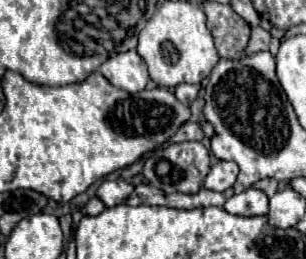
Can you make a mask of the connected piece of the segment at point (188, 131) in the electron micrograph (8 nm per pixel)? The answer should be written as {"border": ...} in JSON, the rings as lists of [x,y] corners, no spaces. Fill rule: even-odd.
{"border":[[[187,122],[181,126],[181,130],[171,138],[171,142],[185,142],[185,140],[203,140],[203,128],[197,122]]]}

